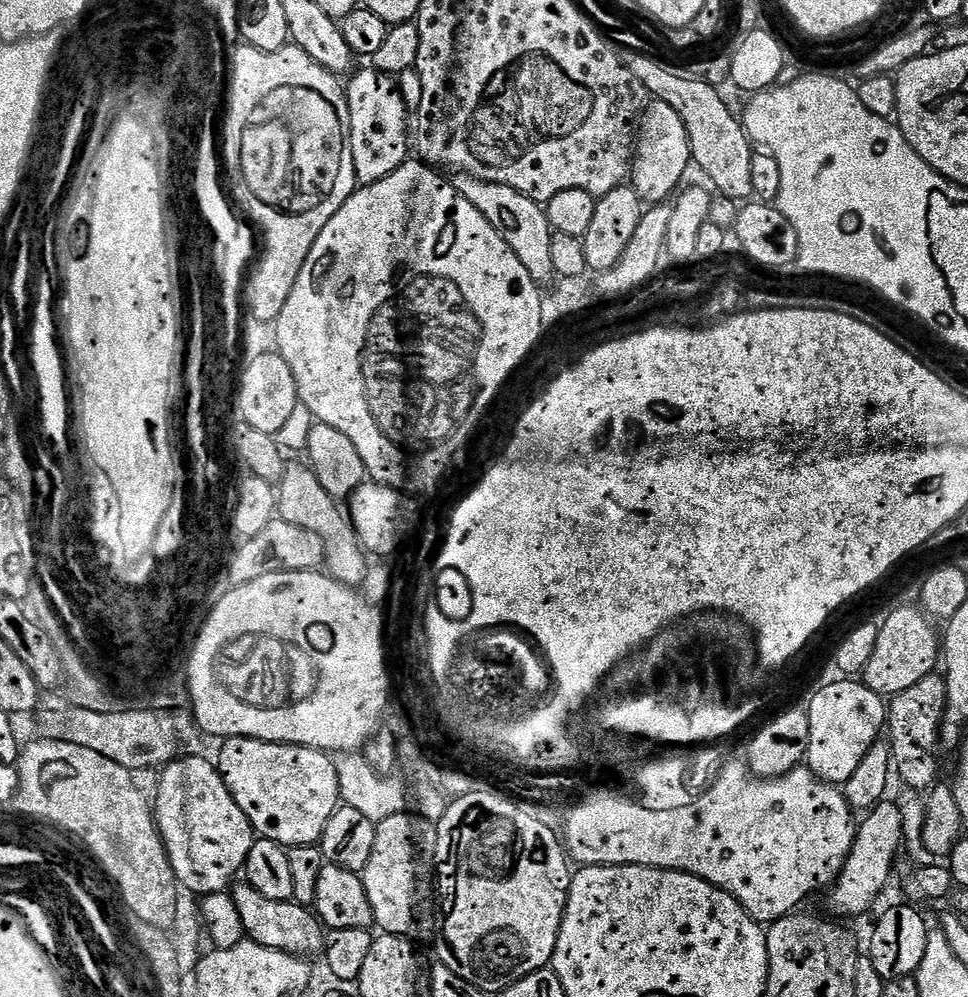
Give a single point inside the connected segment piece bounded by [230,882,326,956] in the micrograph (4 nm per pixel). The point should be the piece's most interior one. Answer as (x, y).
(277, 924)

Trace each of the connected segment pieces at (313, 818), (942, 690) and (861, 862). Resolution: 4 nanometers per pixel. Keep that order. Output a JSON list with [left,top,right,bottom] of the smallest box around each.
[[220,736,342,848],[886,674,947,790],[830,798,904,916]]

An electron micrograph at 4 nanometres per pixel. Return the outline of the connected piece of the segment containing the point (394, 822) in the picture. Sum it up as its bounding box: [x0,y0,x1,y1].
[362,814,434,942]

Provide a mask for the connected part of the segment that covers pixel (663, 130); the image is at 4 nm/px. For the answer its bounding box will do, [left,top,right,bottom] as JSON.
[630,99,692,206]

